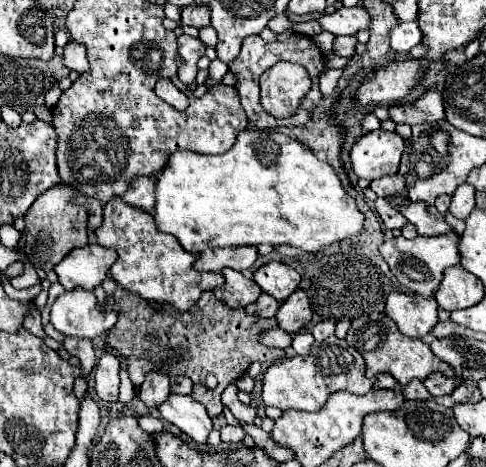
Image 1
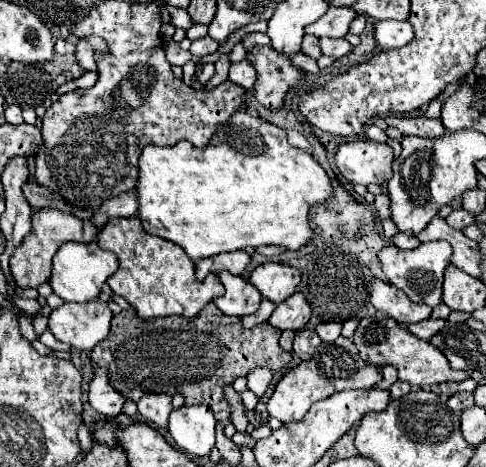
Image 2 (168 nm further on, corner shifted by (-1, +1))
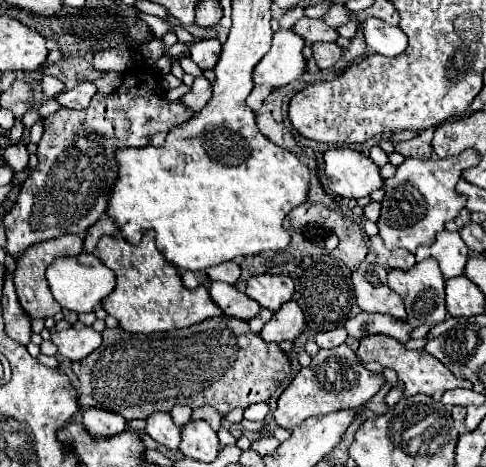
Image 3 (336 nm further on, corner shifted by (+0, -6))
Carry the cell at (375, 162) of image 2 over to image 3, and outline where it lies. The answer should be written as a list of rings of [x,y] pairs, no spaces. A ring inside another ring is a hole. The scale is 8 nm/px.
[[[332,147],[324,153],[324,163],[326,163],[326,177],[330,183],[330,189],[340,195],[340,197],[366,197],[370,195],[374,189],[382,189],[384,187],[384,179],[380,175],[380,167],[366,157],[364,153],[350,149],[350,147]]]

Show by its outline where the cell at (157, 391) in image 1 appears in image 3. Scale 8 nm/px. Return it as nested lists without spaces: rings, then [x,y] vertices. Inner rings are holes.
[[[158,411],[156,415],[150,415],[146,419],[146,433],[158,441],[160,445],[166,445],[170,451],[178,449],[180,443],[180,427],[174,425],[170,413]]]

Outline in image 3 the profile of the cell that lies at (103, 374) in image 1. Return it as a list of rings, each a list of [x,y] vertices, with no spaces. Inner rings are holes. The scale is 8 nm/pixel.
[[[86,407],[82,411],[82,423],[90,431],[90,435],[100,435],[100,437],[110,437],[126,429],[126,419],[122,415],[104,411],[100,407]]]

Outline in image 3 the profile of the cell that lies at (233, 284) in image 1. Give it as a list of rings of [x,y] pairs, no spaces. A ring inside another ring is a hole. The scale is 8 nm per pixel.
[[[212,283],[210,285],[210,297],[228,317],[248,321],[260,311],[260,305],[254,299],[250,299],[246,293],[238,291],[230,283]]]

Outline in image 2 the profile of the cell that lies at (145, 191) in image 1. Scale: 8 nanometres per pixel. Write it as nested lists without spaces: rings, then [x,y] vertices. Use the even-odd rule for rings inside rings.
[[[125,192],[113,200],[107,200],[91,218],[97,228],[103,228],[109,218],[133,218],[137,214],[135,192]]]

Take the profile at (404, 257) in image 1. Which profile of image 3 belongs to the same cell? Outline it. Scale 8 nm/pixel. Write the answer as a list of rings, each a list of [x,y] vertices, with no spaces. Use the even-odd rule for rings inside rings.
[[[424,259],[422,263],[416,263],[408,271],[388,271],[388,287],[394,289],[404,305],[406,305],[406,321],[412,327],[418,325],[438,325],[446,319],[446,305],[444,305],[444,275],[440,267],[436,267],[436,259]]]

